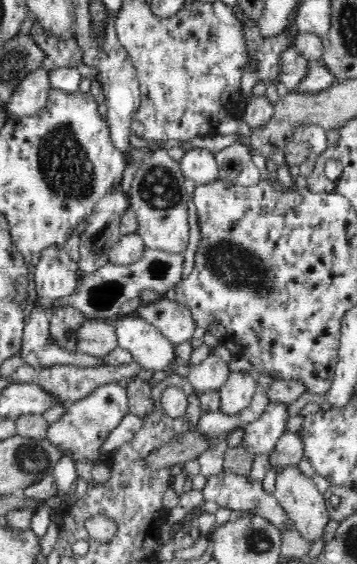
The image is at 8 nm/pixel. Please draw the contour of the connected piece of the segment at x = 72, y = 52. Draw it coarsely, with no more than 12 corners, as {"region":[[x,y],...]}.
{"region":[[36,20],[30,39],[44,54],[46,73],[85,65],[77,38],[51,34]]}

